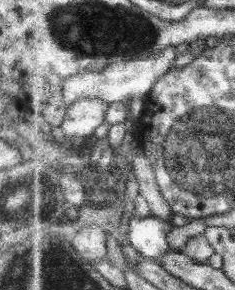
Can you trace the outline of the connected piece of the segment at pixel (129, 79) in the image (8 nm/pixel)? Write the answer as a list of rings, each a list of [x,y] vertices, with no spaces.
[[[171,46],[150,58],[124,60],[107,65],[102,71],[93,72],[88,70],[76,74],[63,82],[62,96],[64,96],[69,106],[81,98],[102,99],[110,105],[115,102],[128,103],[132,98],[146,100],[152,87],[174,68],[176,56],[178,56],[176,48]]]

